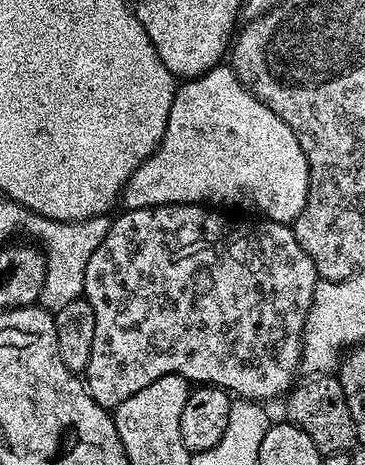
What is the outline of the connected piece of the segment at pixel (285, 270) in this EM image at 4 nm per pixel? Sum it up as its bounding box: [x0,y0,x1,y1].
[83,204,319,408]

